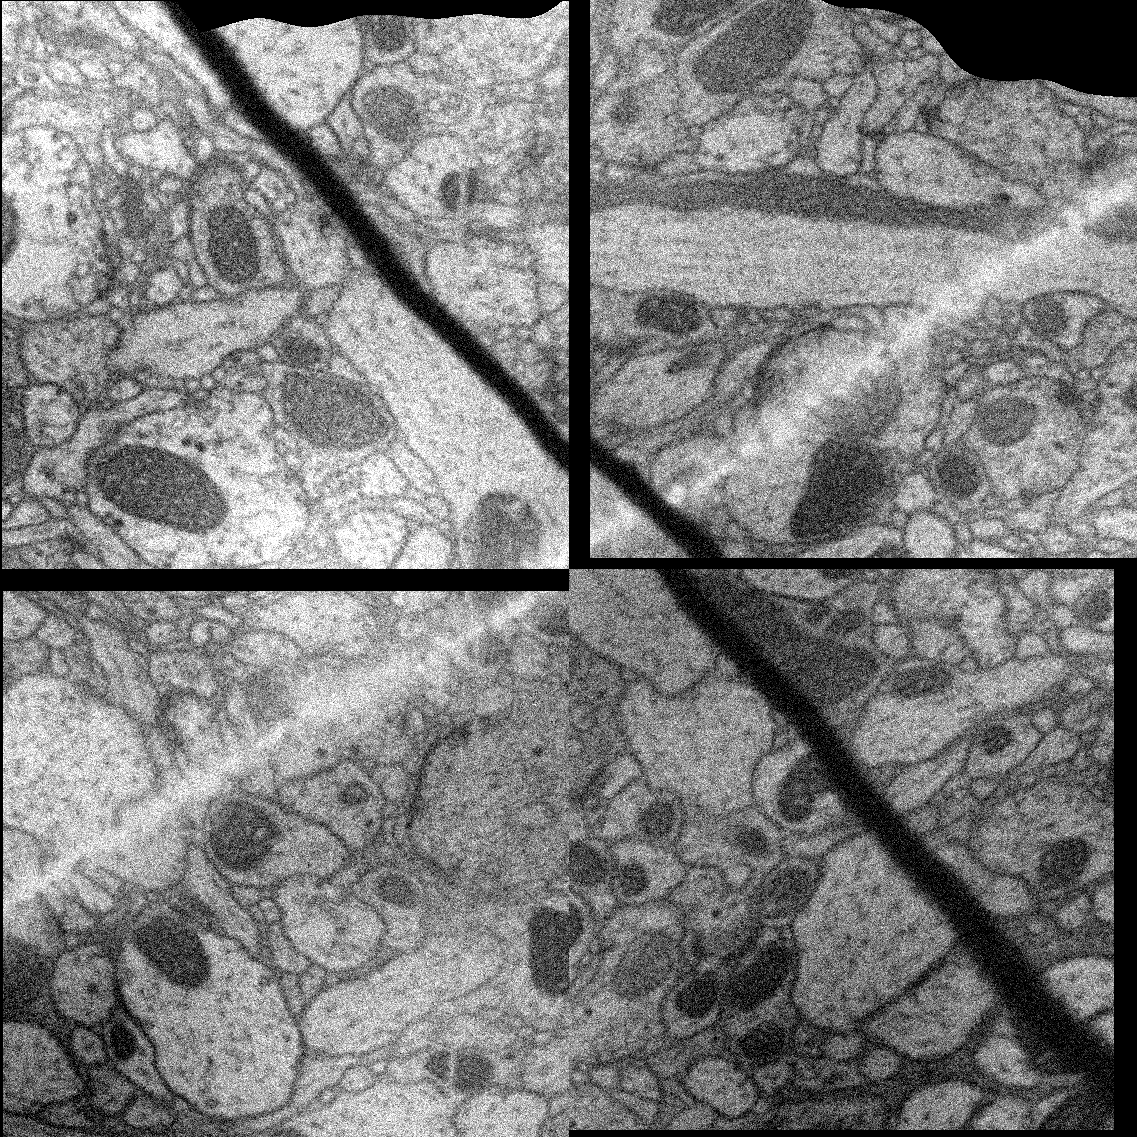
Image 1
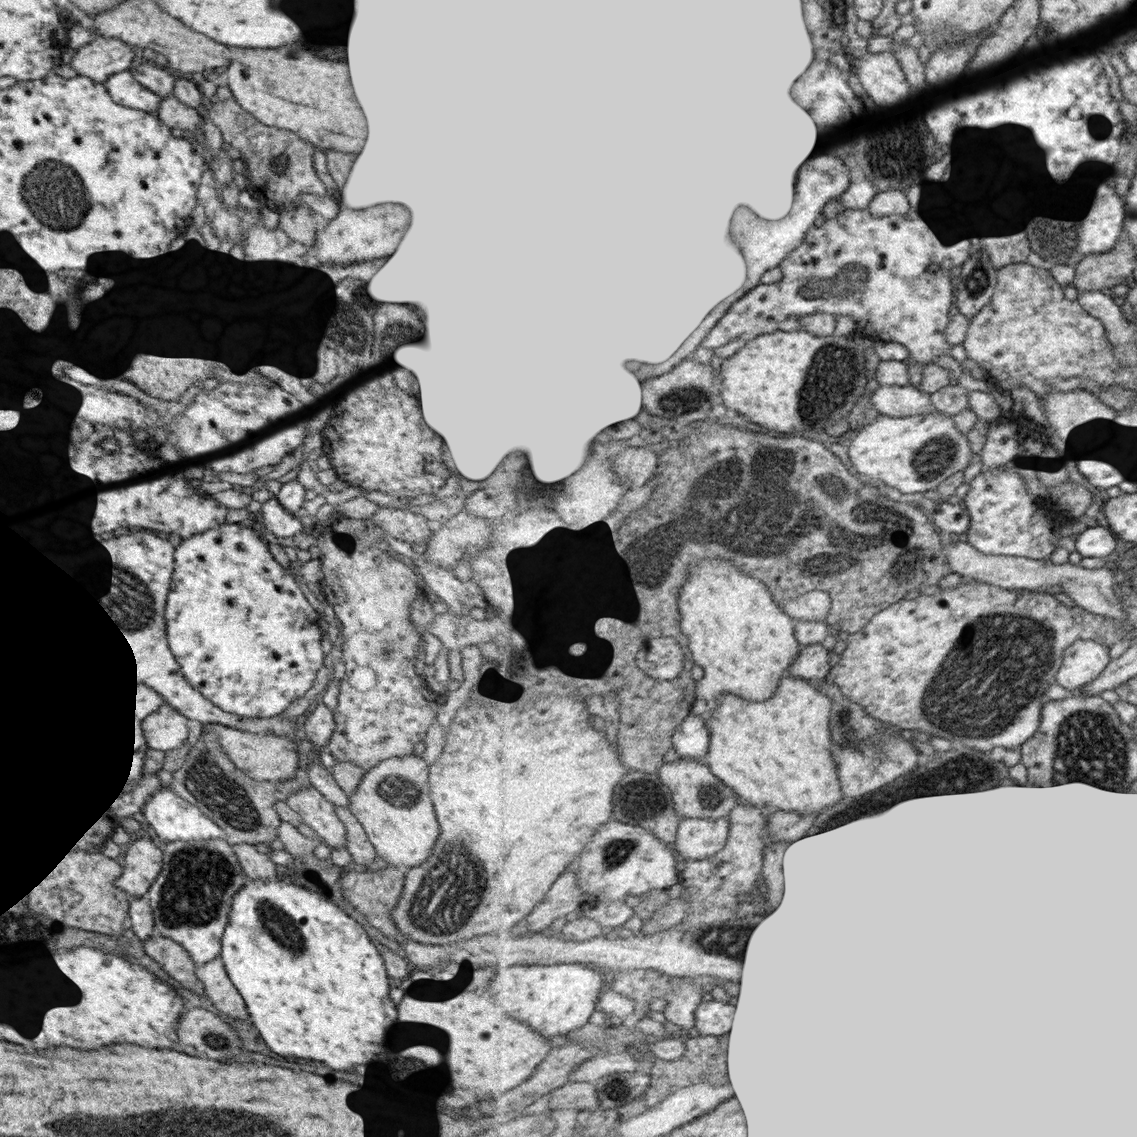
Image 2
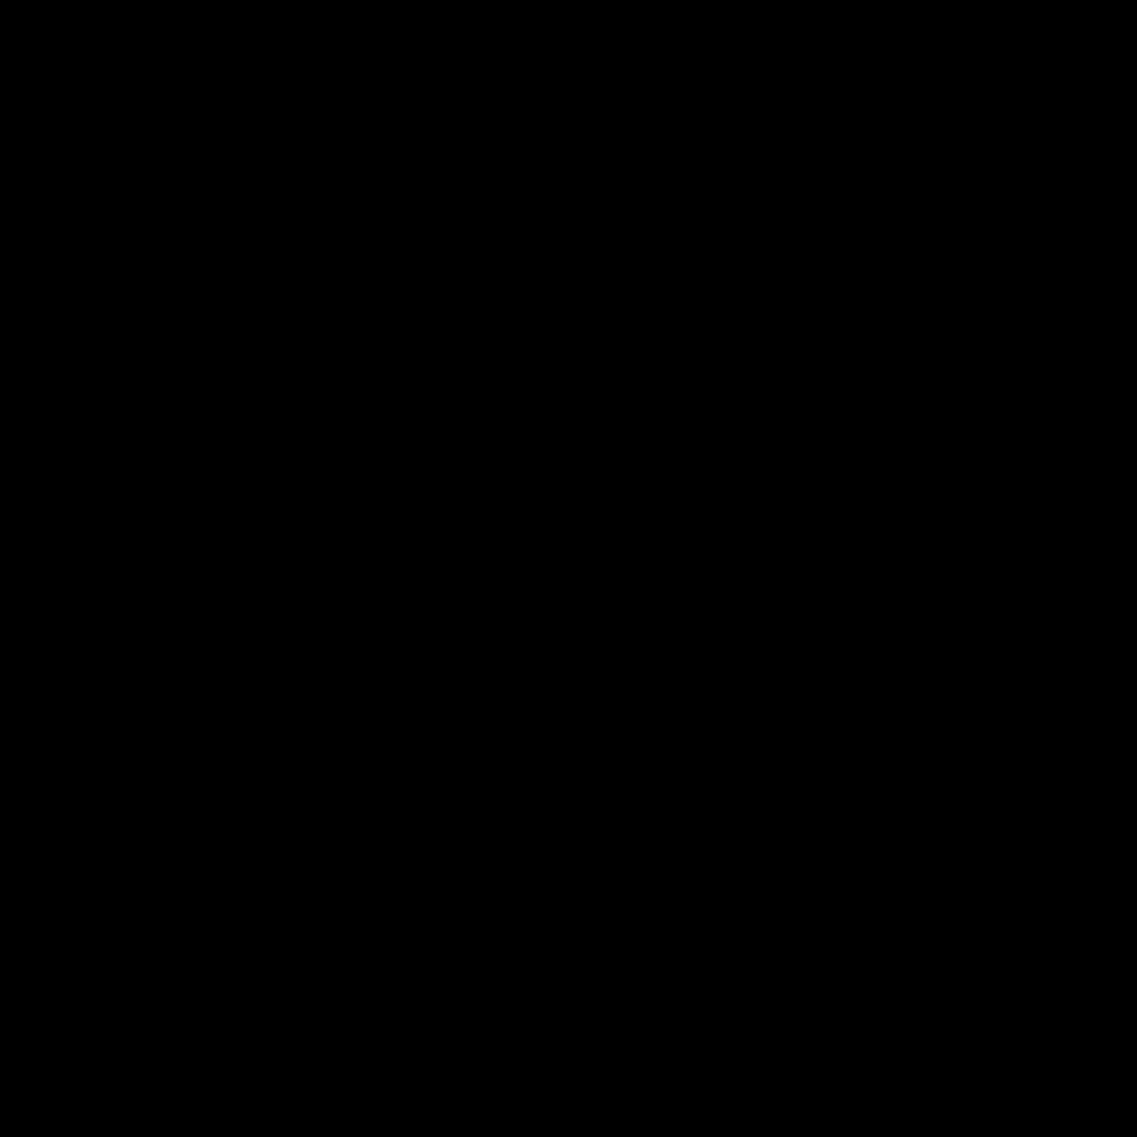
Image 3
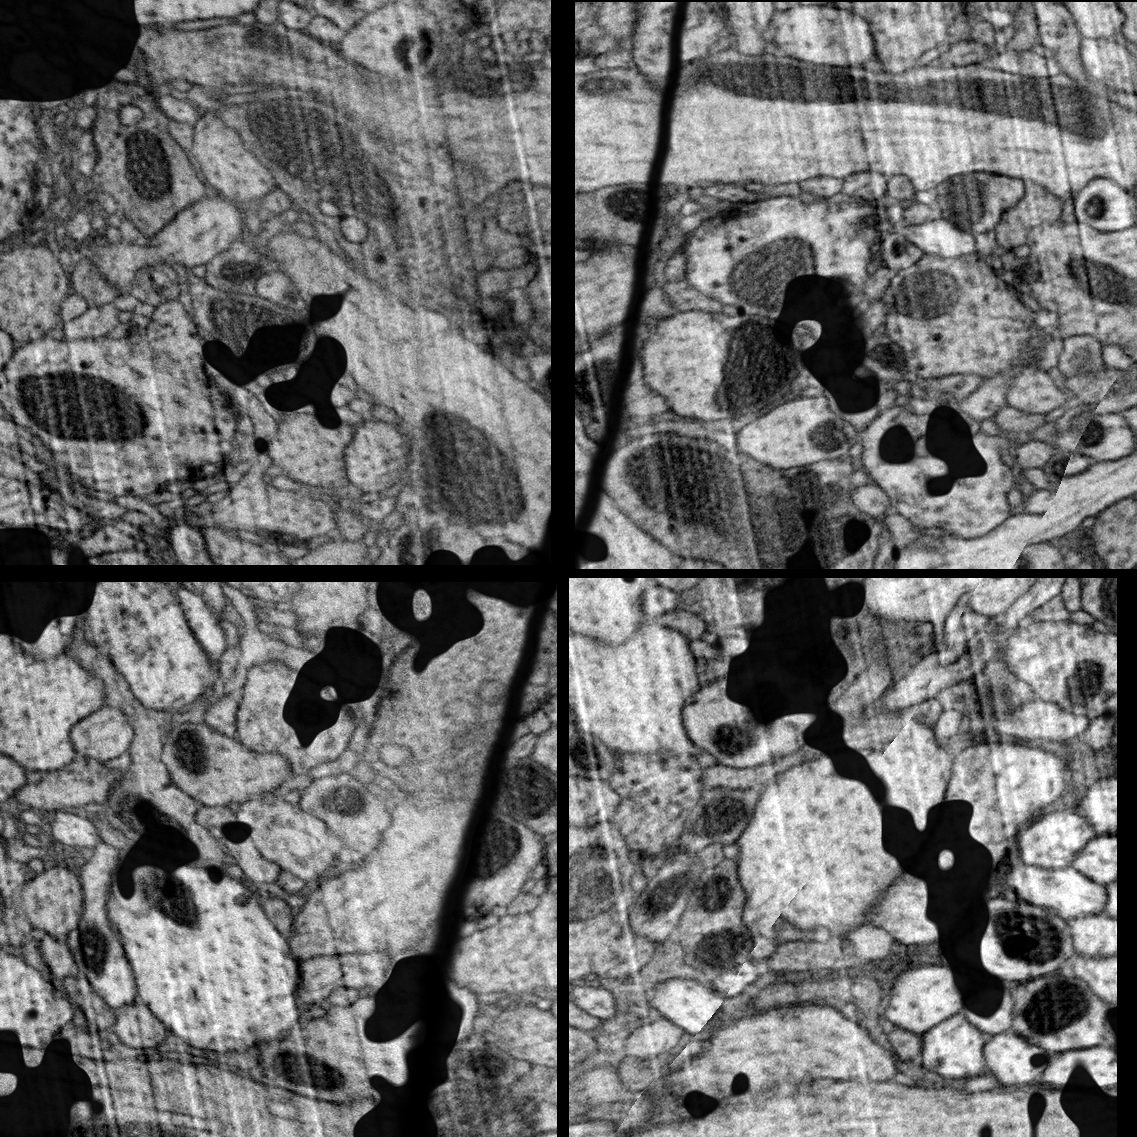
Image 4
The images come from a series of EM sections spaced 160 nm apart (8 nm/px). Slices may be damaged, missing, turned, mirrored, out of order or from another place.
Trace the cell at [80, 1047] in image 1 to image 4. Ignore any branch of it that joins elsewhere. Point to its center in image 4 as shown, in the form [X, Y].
[55, 952]

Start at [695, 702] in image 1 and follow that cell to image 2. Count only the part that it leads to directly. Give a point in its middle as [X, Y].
[778, 755]

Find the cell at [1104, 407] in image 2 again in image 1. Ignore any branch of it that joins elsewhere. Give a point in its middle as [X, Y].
[1125, 523]

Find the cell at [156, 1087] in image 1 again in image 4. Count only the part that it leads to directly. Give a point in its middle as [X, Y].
[94, 946]

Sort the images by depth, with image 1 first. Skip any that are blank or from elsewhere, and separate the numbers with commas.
1, 4, 2

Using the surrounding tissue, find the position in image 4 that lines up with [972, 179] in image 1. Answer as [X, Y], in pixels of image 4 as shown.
[893, 48]

